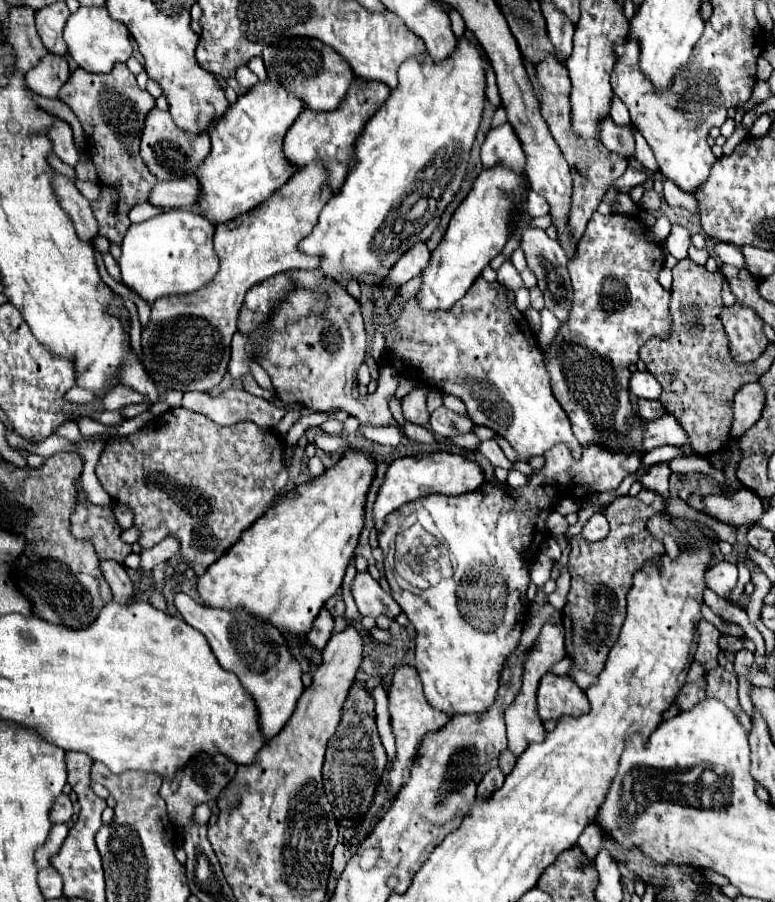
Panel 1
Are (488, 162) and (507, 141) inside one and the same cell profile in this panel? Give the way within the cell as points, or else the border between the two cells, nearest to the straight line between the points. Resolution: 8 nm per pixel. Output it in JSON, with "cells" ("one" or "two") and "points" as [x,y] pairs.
{"cells":"one","points":[[492,141]]}

